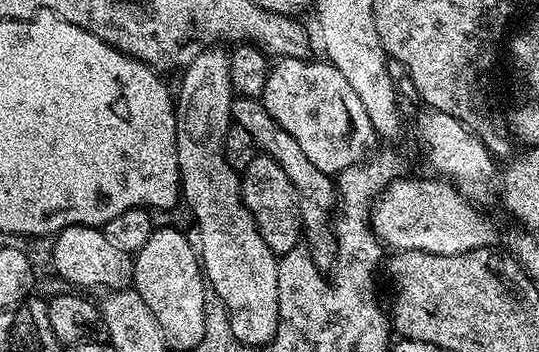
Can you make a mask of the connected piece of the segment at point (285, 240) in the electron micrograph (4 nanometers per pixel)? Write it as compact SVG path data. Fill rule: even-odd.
M258 153L242 173L240 196L244 198L246 209L254 217L266 245L275 255L282 256L298 246L301 242L300 235L302 236L300 204L290 177L286 177L278 161L266 154Z

